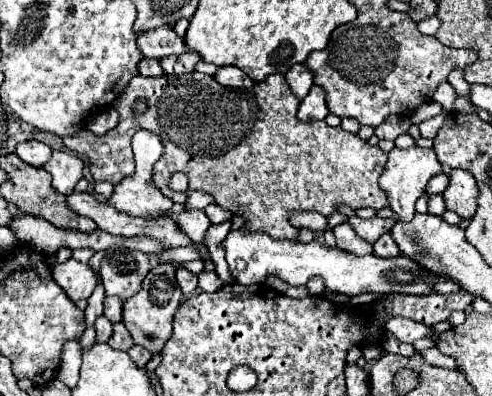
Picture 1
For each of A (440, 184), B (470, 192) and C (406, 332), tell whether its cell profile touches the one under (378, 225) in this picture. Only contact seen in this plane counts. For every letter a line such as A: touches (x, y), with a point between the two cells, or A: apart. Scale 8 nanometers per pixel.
A: apart
B: apart
C: apart

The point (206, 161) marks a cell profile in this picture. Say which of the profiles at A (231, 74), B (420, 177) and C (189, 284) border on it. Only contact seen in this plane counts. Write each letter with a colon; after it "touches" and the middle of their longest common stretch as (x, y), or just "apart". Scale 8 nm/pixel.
A: touches (231, 87)
B: touches (380, 185)
C: apart

